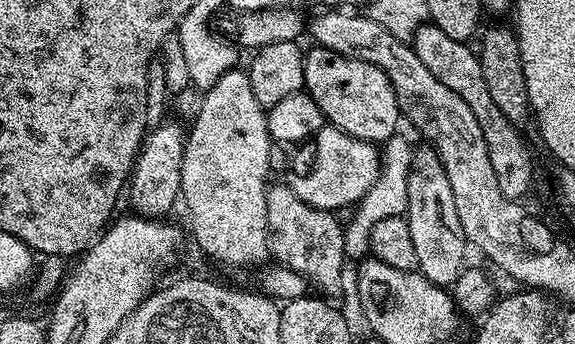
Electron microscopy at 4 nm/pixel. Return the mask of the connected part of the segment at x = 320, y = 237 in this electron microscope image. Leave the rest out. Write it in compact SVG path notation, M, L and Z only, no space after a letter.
M286 183L268 187L267 190L267 247L270 255L274 257L278 263L283 264L287 268L300 272L303 279L315 284L319 288L335 288L342 278L343 264L345 265L345 257L343 255L343 229L344 225L339 224L339 220L334 211L325 208L314 208L305 202L301 202L301 198L297 198L297 194Z

